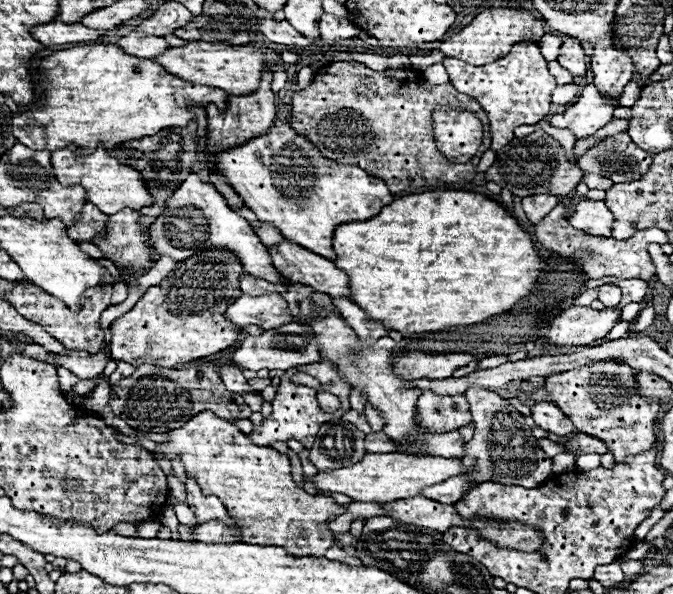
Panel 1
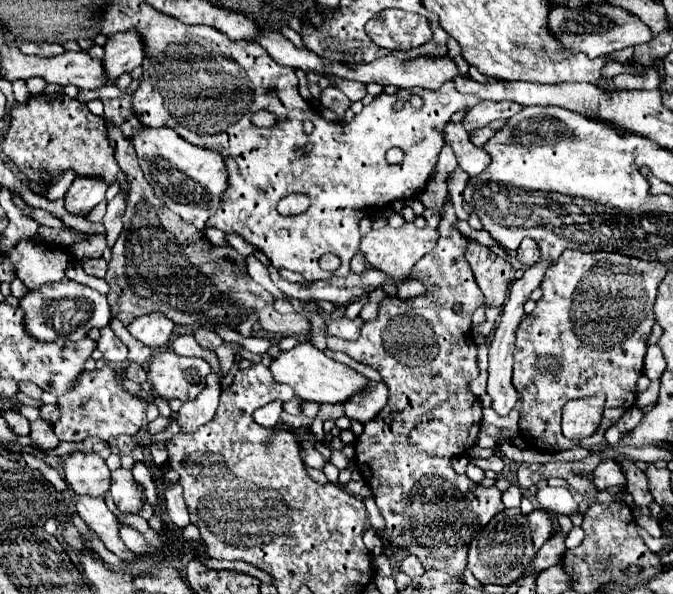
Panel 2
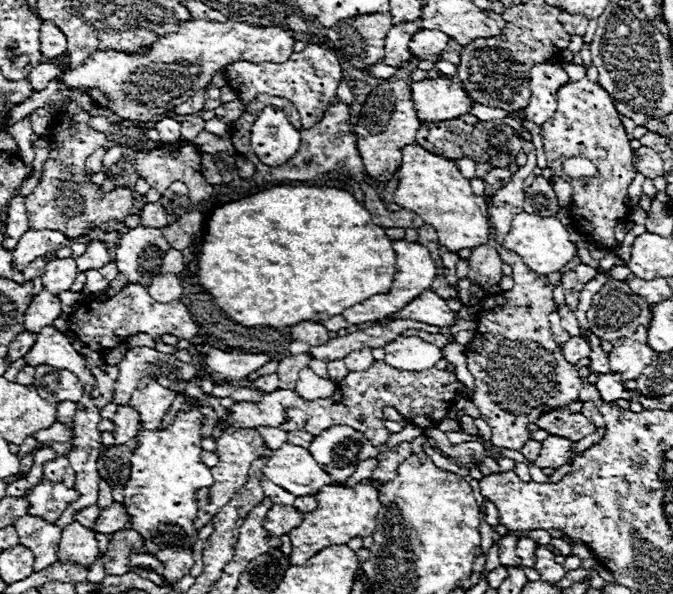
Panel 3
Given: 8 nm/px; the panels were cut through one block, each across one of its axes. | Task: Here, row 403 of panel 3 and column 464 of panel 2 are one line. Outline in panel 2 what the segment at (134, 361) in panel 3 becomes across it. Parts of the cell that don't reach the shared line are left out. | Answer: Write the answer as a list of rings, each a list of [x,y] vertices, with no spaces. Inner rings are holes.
[[[480,102],[464,114],[464,128],[468,132],[474,132],[498,118],[512,118],[520,110],[522,108],[516,102]]]

